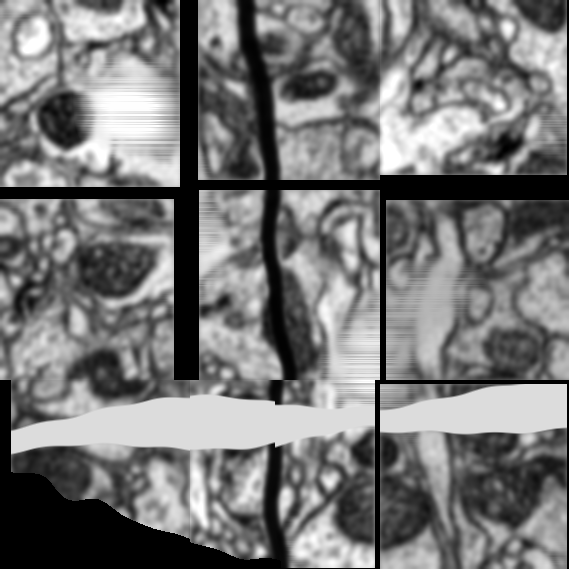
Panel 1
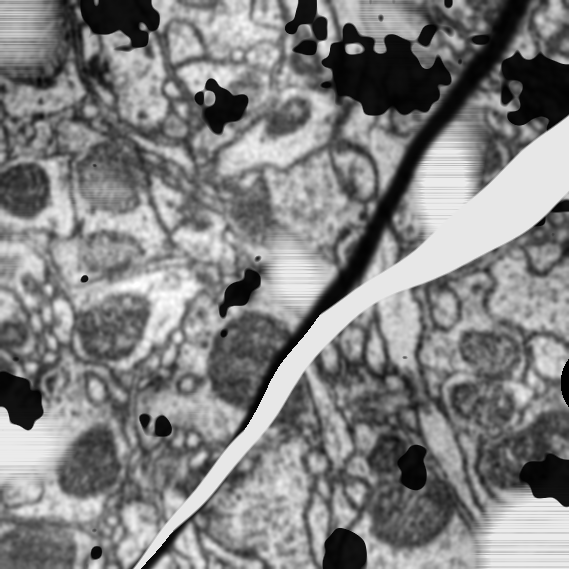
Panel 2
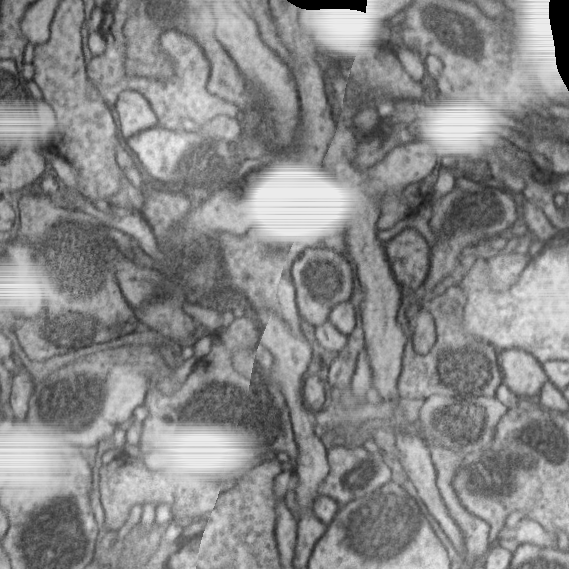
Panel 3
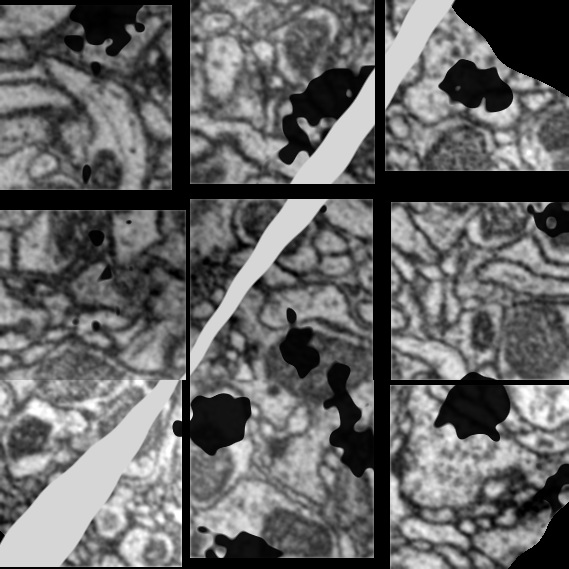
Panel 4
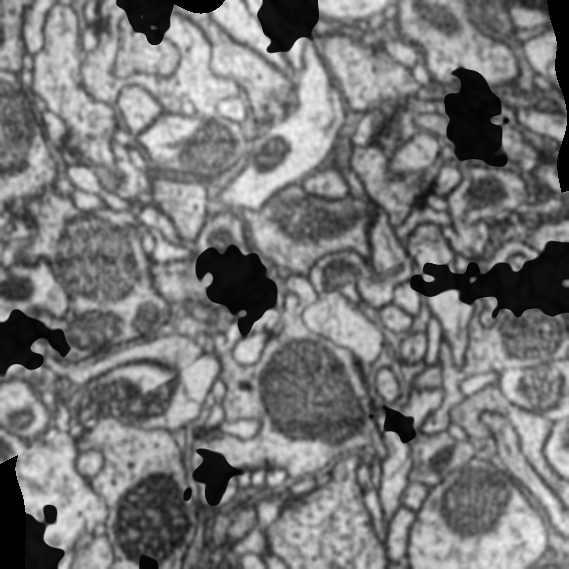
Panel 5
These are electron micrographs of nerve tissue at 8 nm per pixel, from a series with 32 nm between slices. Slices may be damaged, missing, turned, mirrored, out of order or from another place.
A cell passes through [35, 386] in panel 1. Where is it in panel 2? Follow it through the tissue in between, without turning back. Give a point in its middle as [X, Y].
[24, 488]

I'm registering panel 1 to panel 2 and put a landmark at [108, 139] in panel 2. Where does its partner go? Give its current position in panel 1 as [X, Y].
[160, 74]

